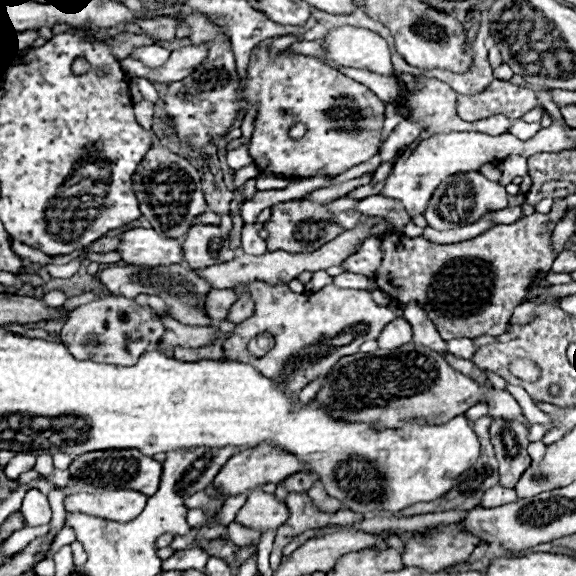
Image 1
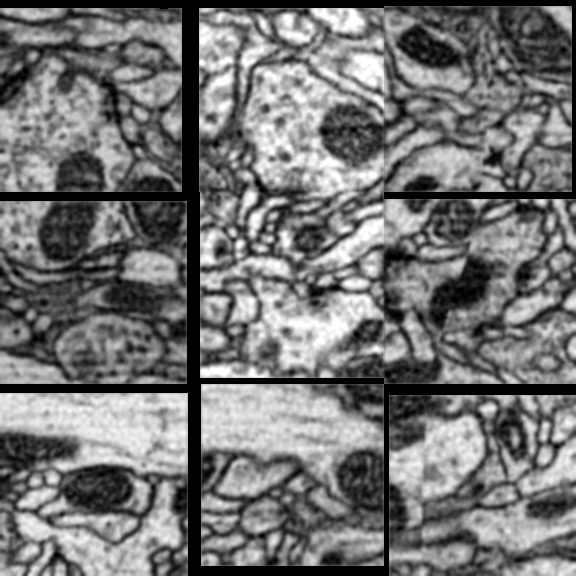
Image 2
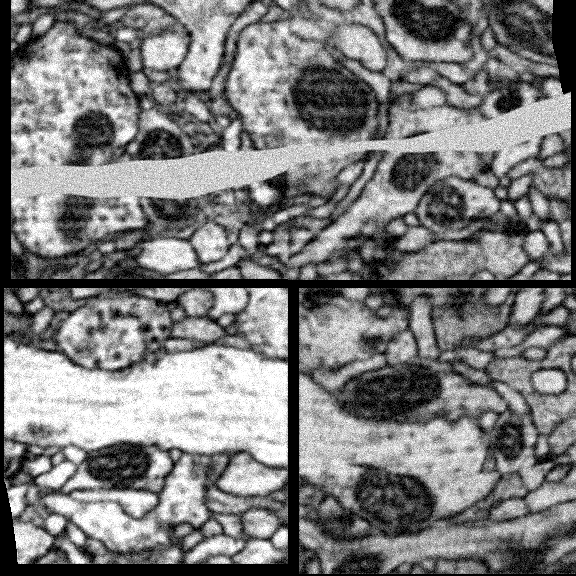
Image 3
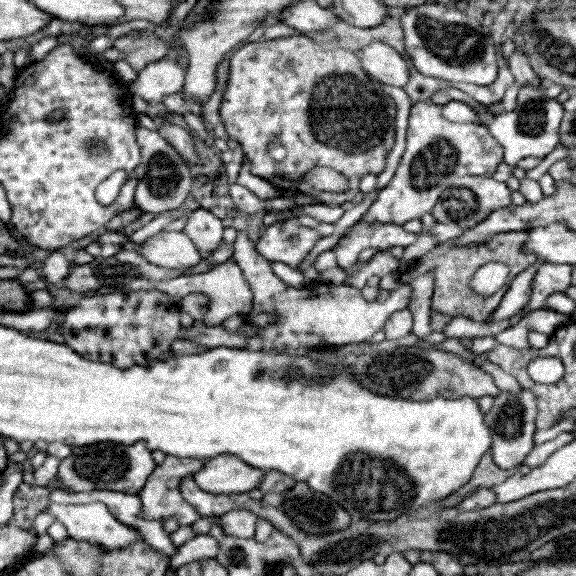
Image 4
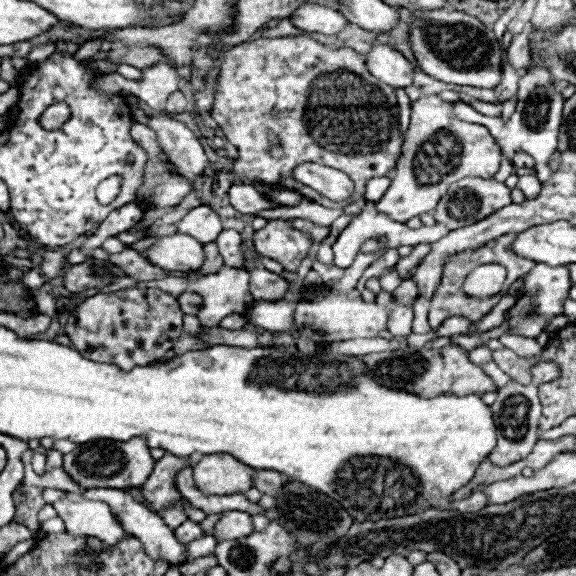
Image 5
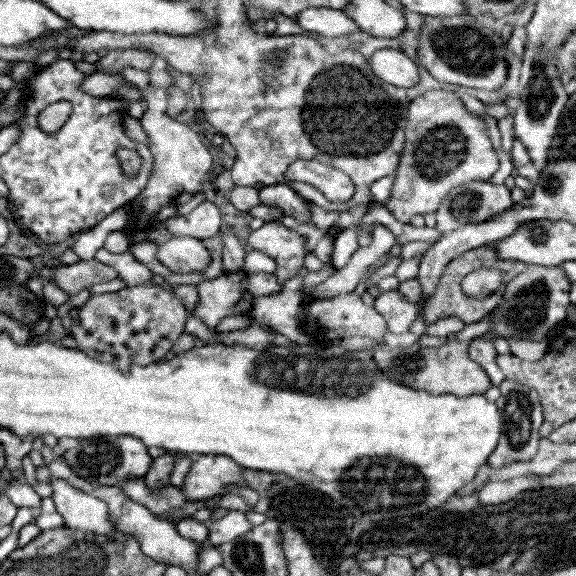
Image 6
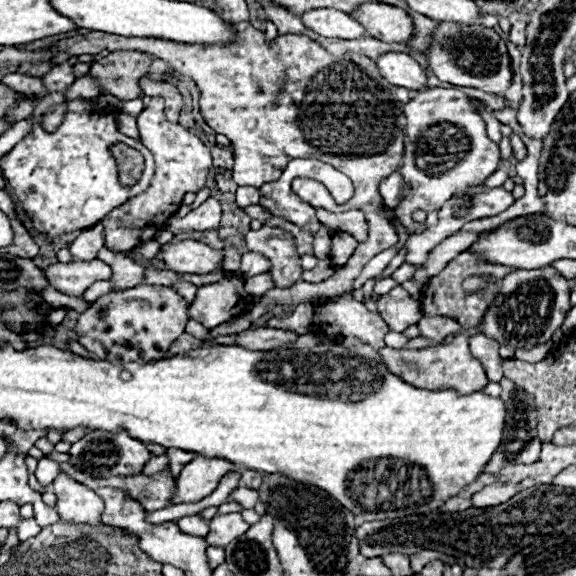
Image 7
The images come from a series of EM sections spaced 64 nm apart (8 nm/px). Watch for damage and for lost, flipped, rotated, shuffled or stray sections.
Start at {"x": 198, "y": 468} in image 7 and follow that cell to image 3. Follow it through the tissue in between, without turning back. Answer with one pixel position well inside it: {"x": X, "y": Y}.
{"x": 247, "y": 476}

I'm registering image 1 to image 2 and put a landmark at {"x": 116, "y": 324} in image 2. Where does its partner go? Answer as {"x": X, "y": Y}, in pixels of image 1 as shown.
{"x": 123, "y": 304}

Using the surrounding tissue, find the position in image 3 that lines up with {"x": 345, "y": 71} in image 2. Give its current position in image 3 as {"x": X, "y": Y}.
{"x": 323, "y": 38}

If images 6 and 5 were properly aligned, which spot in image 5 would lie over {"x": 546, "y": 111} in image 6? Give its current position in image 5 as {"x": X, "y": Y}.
{"x": 546, "y": 111}

